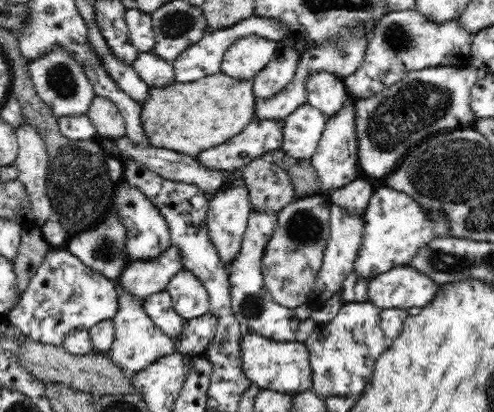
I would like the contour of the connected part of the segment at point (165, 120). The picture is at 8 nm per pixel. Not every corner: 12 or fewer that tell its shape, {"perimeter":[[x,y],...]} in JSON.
{"perimeter":[[252,79],[150,87],[150,146],[197,155],[254,121]]}

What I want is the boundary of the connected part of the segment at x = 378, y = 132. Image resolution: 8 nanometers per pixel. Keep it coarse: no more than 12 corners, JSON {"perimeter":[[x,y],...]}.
{"perimeter":[[478,69],[408,72],[353,105],[363,177],[472,125]]}

